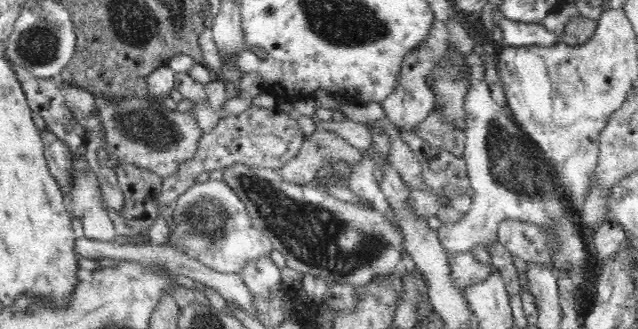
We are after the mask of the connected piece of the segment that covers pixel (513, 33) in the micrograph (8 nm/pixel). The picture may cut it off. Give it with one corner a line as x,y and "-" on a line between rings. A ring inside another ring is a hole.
503,17
499,20
499,27
503,36
501,46
550,46
561,42
560,36
541,23
516,22

